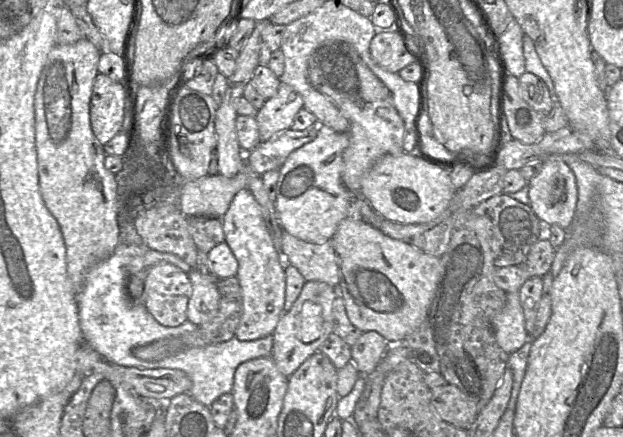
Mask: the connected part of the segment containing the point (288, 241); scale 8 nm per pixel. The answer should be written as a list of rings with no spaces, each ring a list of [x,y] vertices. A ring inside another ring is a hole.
[[[284,231],[281,256],[285,263],[299,270],[306,282],[321,281],[338,288],[339,258],[331,240],[323,244],[315,244],[298,239]]]

